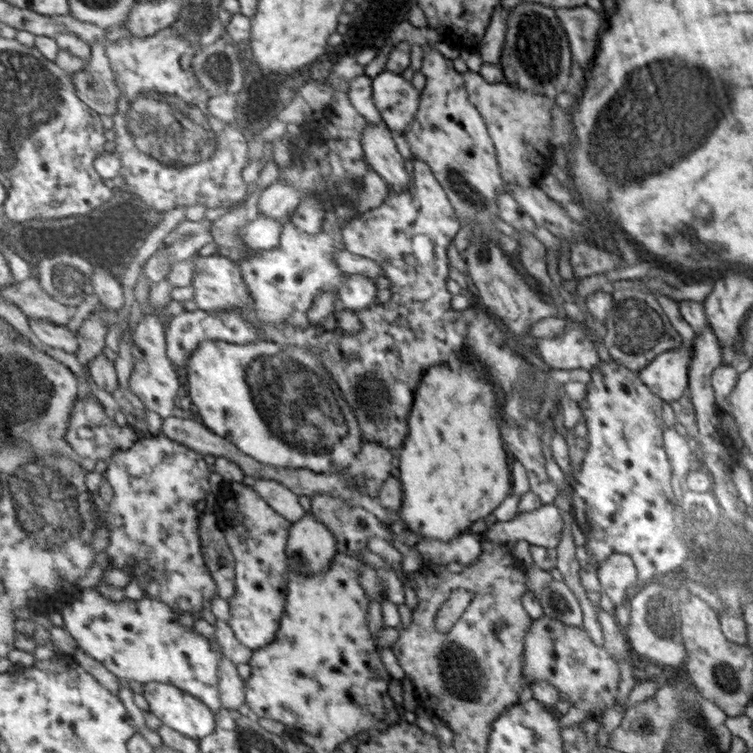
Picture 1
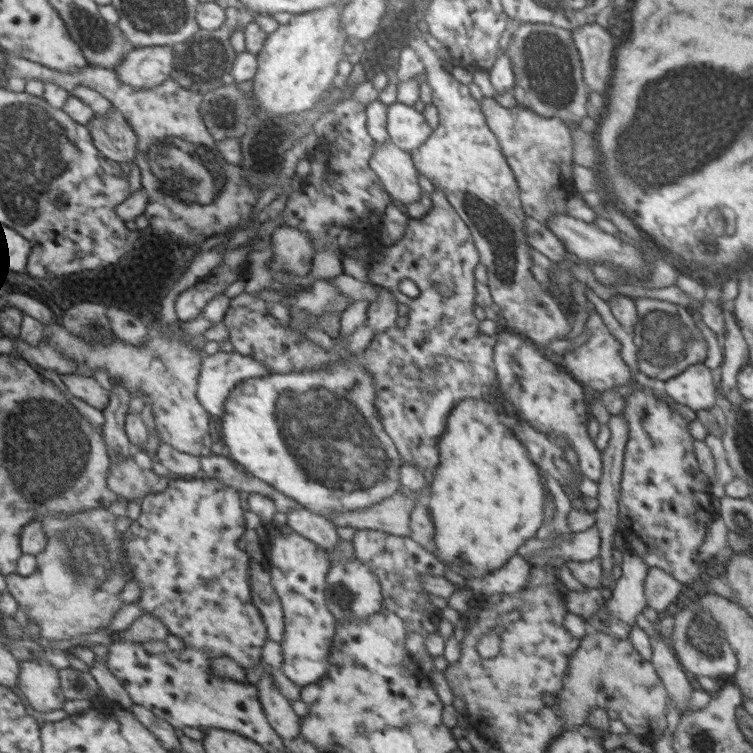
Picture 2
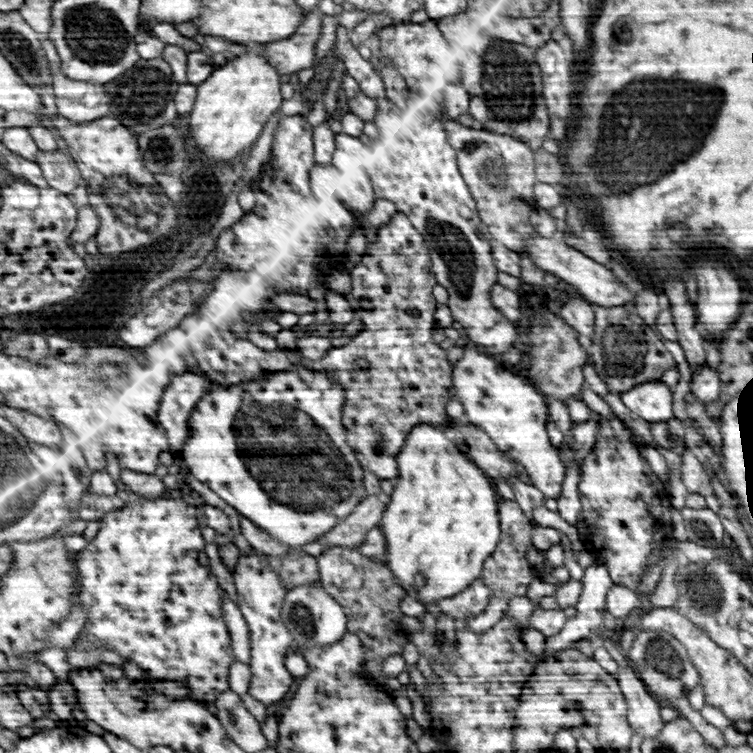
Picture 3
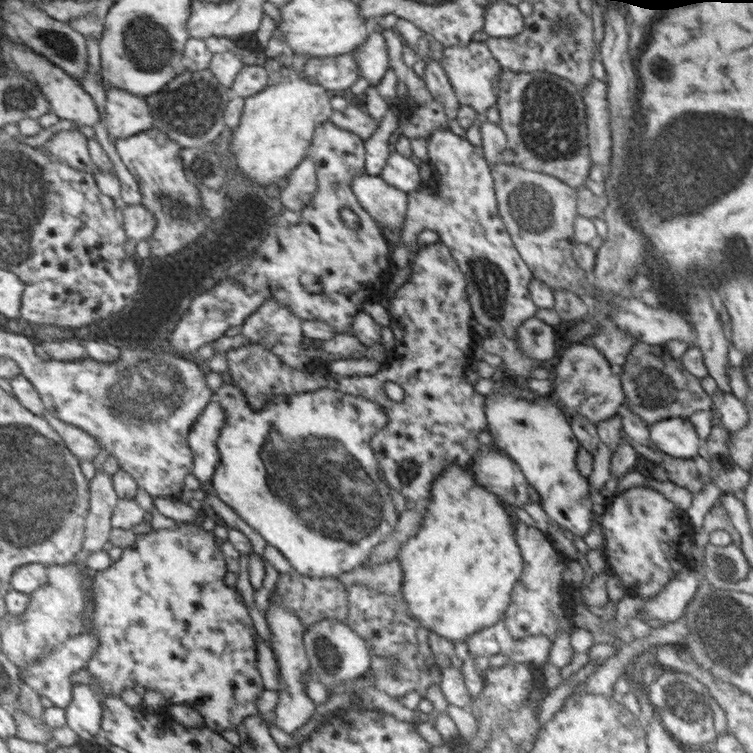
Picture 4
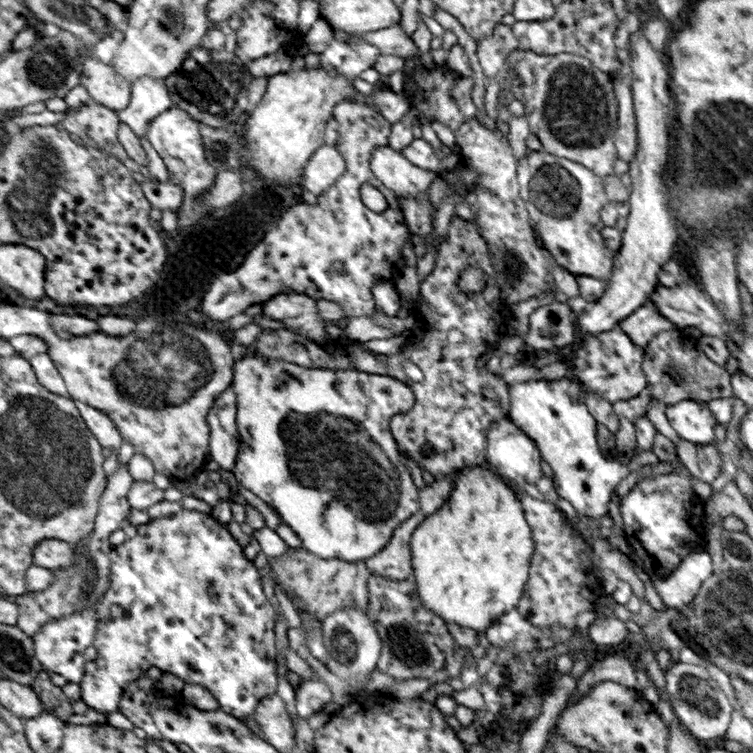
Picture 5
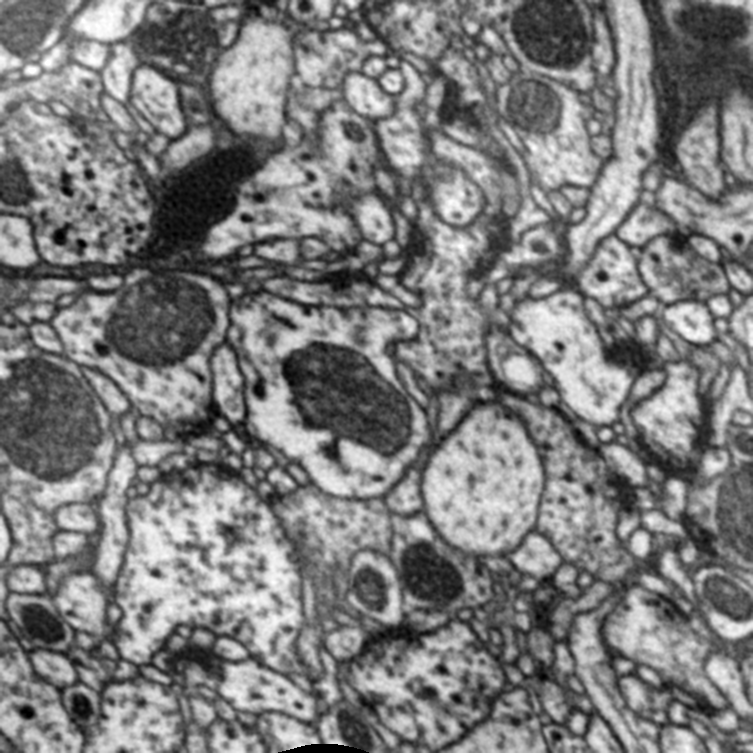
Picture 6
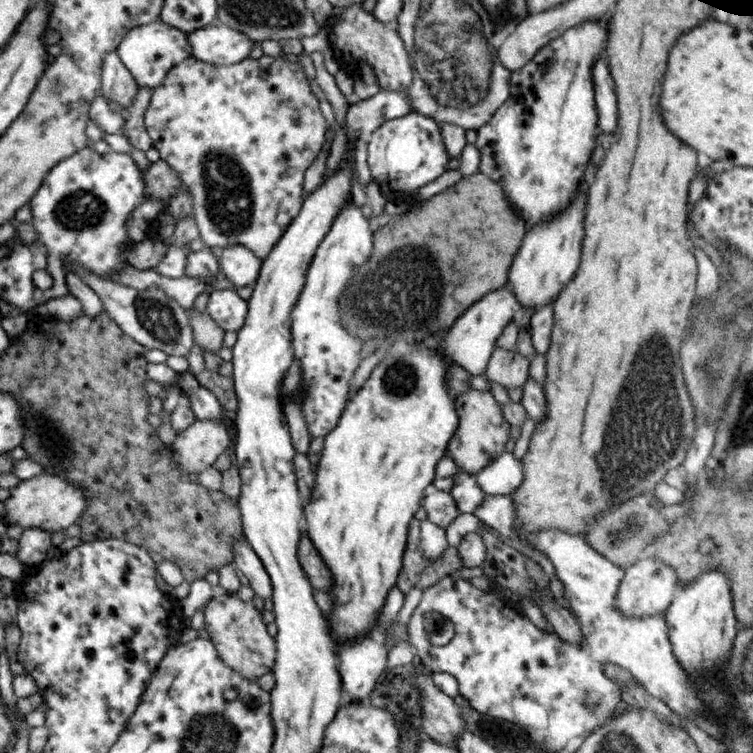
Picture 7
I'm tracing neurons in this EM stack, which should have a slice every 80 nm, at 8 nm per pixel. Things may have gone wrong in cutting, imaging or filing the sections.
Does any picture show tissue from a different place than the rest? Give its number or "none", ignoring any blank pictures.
7

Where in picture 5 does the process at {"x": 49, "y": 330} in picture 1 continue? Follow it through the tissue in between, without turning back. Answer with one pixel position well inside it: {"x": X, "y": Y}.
{"x": 111, "y": 438}

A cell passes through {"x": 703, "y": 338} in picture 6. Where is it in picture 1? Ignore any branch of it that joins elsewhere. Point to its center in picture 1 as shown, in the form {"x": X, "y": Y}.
{"x": 667, "y": 377}

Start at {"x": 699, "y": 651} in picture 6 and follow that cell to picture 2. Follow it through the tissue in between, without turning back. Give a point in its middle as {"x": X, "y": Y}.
{"x": 605, "y": 673}

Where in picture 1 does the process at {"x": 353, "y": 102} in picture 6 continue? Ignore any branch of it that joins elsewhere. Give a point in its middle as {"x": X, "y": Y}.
{"x": 381, "y": 152}

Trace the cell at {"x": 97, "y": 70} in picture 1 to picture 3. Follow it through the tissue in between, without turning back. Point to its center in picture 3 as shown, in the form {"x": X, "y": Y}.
{"x": 62, "y": 173}

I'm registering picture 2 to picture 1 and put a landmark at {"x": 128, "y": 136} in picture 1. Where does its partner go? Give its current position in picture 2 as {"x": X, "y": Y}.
{"x": 143, "y": 180}

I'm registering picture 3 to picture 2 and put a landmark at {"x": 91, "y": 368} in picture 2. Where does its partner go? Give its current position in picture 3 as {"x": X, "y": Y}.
{"x": 36, "y": 399}

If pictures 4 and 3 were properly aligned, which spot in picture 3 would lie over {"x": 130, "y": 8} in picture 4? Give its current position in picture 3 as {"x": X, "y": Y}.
{"x": 77, "y": 0}

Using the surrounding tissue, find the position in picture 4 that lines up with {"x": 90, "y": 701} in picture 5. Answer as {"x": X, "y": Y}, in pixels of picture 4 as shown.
{"x": 77, "y": 726}

